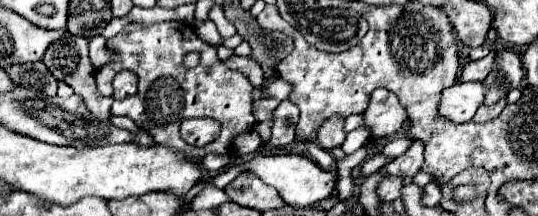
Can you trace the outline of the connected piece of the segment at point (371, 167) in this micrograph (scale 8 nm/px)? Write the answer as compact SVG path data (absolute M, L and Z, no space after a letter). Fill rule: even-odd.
M382 152L380 154L376 154L376 156L372 156L370 160L366 160L364 164L362 164L362 176L366 178L366 176L370 176L370 174L374 174L374 172L378 172L382 166L386 166L390 160L394 160L394 158L388 158L388 156L384 156Z

